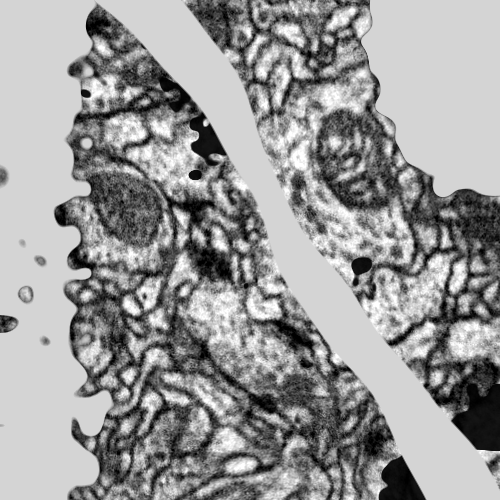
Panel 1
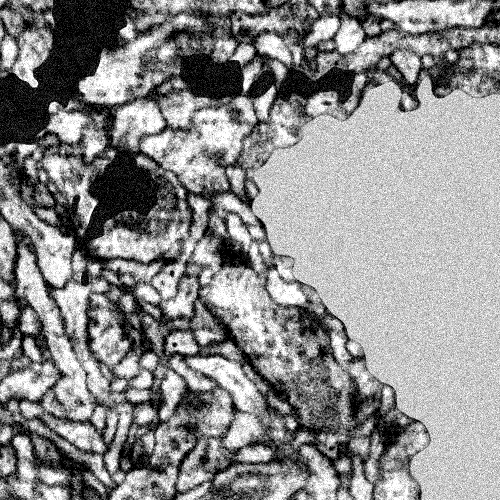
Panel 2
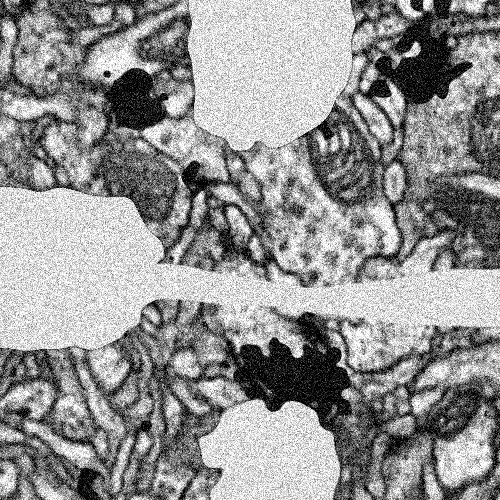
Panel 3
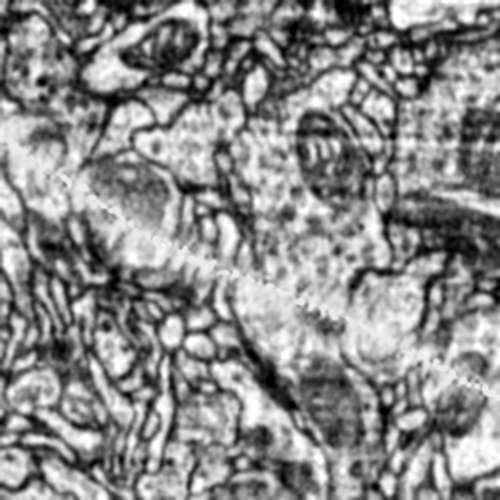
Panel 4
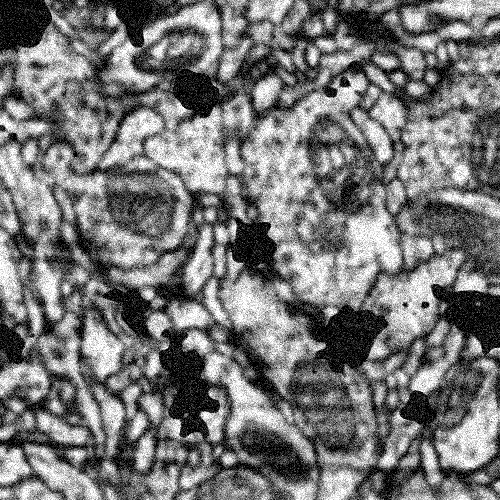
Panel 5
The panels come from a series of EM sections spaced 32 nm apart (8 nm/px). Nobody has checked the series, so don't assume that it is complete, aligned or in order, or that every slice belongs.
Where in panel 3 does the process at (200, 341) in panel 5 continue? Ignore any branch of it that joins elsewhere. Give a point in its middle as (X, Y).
(185, 362)

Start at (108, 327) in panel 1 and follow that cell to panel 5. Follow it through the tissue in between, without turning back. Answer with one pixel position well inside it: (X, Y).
(99, 344)

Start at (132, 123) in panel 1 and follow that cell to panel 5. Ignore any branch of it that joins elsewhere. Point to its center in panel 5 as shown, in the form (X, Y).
(143, 123)

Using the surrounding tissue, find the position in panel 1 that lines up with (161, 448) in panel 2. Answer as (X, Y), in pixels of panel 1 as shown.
(138, 465)

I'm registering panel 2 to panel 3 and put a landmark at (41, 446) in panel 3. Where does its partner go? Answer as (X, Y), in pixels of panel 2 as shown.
(40, 428)

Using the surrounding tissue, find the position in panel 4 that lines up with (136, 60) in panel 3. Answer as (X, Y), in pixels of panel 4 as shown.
(127, 68)

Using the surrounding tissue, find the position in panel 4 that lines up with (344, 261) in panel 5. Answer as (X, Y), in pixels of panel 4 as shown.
(333, 256)

